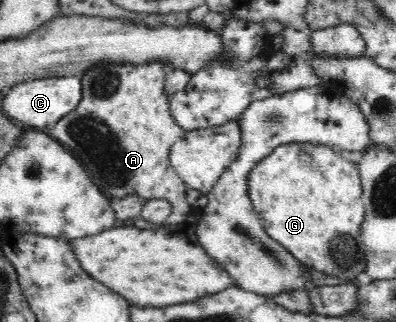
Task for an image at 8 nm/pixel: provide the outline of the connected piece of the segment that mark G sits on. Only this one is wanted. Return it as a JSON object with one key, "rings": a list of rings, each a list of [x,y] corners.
{"rings":[[[293,143],[290,145],[283,145],[282,147],[274,149],[274,152],[270,156],[266,156],[264,160],[260,160],[248,176],[248,195],[250,195],[250,200],[252,201],[254,210],[262,221],[262,226],[264,230],[268,233],[270,238],[273,238],[276,242],[279,242],[294,258],[298,259],[299,262],[305,264],[307,268],[312,270],[323,272],[328,276],[337,276],[342,278],[342,281],[356,281],[356,276],[360,272],[365,272],[366,268],[366,247],[362,242],[362,237],[360,234],[360,226],[364,222],[364,204],[361,199],[361,194],[363,193],[363,186],[361,185],[361,176],[359,175],[358,163],[350,157],[345,157],[345,155],[340,155],[333,150],[329,145],[312,144],[312,143]]]}

